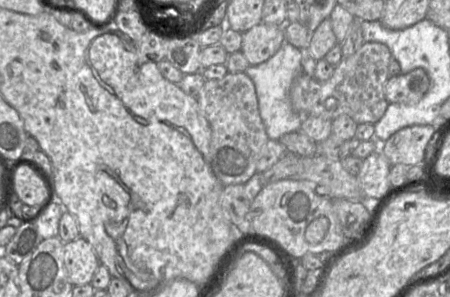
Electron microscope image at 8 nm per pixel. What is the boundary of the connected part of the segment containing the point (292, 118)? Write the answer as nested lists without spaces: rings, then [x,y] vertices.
[[[285,41],[272,57],[258,65],[249,65],[244,72],[254,83],[259,113],[269,139],[278,140],[286,133],[300,130],[303,115],[292,106],[290,87],[293,80],[303,72],[301,50]]]

